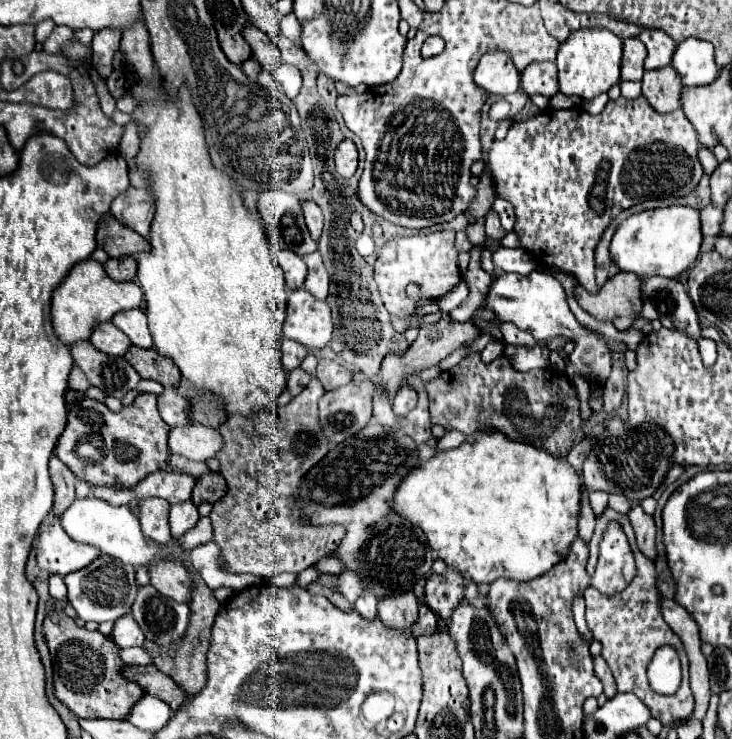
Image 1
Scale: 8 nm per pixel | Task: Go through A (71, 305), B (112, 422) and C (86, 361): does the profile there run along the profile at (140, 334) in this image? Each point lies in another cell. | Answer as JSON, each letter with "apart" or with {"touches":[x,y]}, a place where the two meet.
{"A":{"touches":[125,310]},"B":"apart","C":"apart"}

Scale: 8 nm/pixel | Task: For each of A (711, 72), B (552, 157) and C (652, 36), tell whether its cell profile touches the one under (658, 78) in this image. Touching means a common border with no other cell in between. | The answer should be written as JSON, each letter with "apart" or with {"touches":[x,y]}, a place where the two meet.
{"A":{"touches":[679,75]},"B":{"touches":[657,110]},"C":{"touches":[657,67]}}

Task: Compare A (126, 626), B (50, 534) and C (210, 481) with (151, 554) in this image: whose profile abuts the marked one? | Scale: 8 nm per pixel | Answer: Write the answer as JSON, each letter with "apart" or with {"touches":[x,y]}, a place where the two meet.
{"A":"apart","B":{"touches":[76,540]},"C":"apart"}

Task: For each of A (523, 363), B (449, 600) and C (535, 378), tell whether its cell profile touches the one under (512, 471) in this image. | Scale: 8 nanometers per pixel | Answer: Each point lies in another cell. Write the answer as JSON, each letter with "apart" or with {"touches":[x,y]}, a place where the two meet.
{"A":"apart","B":{"touches":[458,571]},"C":{"touches":[519,441]}}

